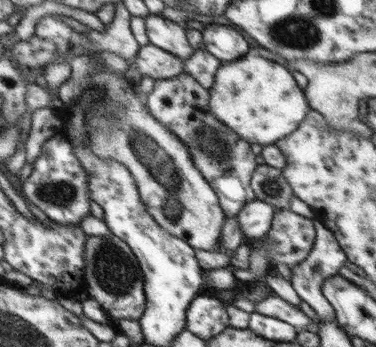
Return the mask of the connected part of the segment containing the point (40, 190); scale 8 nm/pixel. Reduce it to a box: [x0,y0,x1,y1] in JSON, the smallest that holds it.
[22,133,91,225]

